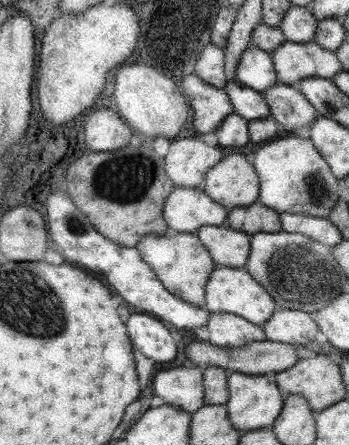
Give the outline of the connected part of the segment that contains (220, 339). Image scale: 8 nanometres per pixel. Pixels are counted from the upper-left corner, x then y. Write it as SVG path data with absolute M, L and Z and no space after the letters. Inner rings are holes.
M210 313L205 328L208 342L218 347L237 348L249 341L266 339L262 327L229 313Z

